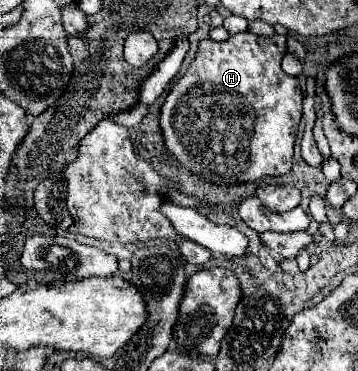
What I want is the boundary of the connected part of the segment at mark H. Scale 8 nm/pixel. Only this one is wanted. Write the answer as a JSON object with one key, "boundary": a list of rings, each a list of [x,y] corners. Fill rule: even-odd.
{"boundary":[[[249,31],[245,33],[237,33],[231,35],[227,41],[213,41],[213,39],[203,39],[199,43],[199,49],[195,53],[195,59],[191,61],[187,73],[173,85],[173,89],[167,95],[165,105],[161,107],[161,129],[165,135],[165,145],[169,149],[169,153],[191,173],[197,173],[209,181],[227,181],[227,183],[243,183],[243,181],[255,181],[255,179],[263,179],[263,177],[271,177],[271,175],[285,175],[291,171],[291,163],[293,163],[293,145],[297,139],[297,127],[301,123],[301,87],[299,87],[299,79],[287,75],[281,69],[281,59],[285,53],[285,35],[271,35],[271,37],[257,37]]]}

